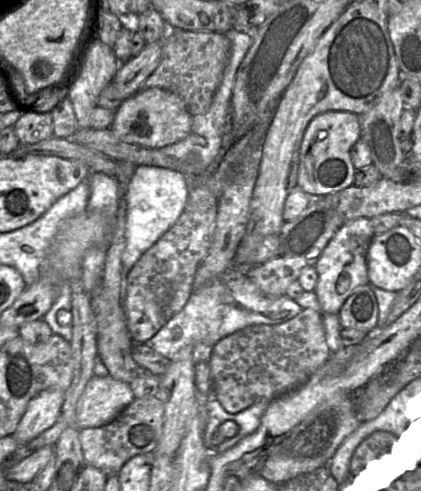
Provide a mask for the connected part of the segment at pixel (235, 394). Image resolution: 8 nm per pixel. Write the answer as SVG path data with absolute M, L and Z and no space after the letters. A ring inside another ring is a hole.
M311 309L276 325L259 324L240 329L218 341L209 357L212 396L230 414L237 414L260 401L271 401L305 384L330 358L322 317Z

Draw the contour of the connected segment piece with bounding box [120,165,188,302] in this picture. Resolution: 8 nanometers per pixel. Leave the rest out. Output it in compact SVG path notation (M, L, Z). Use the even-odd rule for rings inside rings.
M139 165L136 166L133 176L125 191L127 204L126 217L126 247L122 255L122 280L120 297L123 302L126 295L127 275L135 262L147 251L171 226L177 221L185 207L188 196L186 176L178 171L158 167Z

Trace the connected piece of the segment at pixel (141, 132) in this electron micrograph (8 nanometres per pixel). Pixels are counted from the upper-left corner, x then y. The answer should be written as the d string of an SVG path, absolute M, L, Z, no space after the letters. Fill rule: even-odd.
M153 87L140 89L125 99L115 110L110 129L123 142L160 149L185 139L190 134L191 127L192 115L187 111L182 98L169 90Z

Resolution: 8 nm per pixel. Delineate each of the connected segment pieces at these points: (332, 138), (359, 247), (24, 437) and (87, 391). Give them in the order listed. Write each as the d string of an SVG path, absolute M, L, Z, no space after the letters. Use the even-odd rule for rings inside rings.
M327 111L307 125L299 150L297 187L312 198L335 194L354 185L356 169L350 150L361 137L358 115L348 111Z
M360 217L345 221L323 249L315 264L318 281L314 292L324 312L339 314L345 301L357 287L370 285L367 253L374 236L371 219Z
M46 389L34 396L27 405L13 437L24 446L52 427L60 418L65 392Z
M93 375L78 400L75 426L97 428L112 422L134 400L129 383Z

